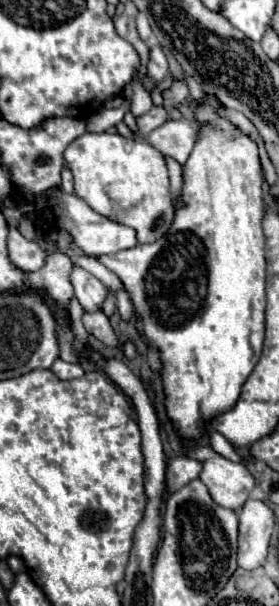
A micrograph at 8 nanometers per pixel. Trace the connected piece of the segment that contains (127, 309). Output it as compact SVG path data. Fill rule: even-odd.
M117 292L117 314L123 322L129 322L133 316L133 304L129 302L129 296L125 292Z

